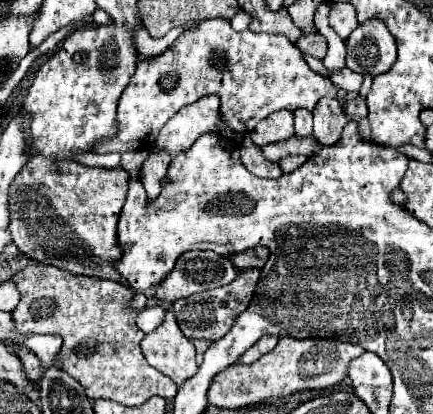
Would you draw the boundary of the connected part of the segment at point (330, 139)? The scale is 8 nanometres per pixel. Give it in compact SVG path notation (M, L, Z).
M331 97L321 99L313 109L313 119L315 119L313 137L321 145L335 145L341 139L341 131L347 123L347 117L337 99Z

